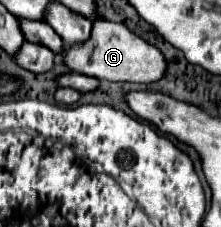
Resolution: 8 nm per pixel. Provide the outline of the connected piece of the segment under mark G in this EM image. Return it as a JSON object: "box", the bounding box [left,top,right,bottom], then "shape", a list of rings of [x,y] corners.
{"box":[64,20,168,84],"shape":[[[96,20],[88,42],[66,48],[64,64],[68,68],[72,68],[74,72],[82,72],[82,74],[94,76],[98,80],[152,84],[164,76],[168,60],[156,46],[152,46],[146,40],[142,40],[140,36],[132,34],[126,26],[108,22],[108,20]]]}

